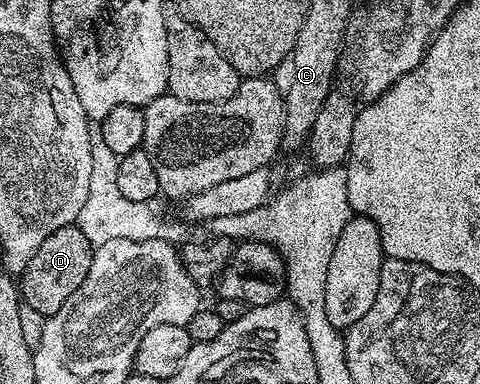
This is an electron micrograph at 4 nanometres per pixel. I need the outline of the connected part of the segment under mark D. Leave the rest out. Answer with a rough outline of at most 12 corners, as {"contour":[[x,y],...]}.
{"contour":[[55,229],[19,275],[24,306],[51,316],[83,285],[94,244]]}

